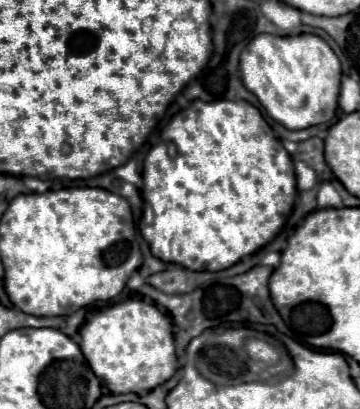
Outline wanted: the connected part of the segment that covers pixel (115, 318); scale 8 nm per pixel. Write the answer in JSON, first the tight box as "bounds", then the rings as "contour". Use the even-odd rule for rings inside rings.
{"bounds":[80,297,176,393],"contour":[[[129,297],[94,312],[80,328],[80,336],[80,350],[110,393],[148,392],[176,372],[172,318],[141,298]]]}

